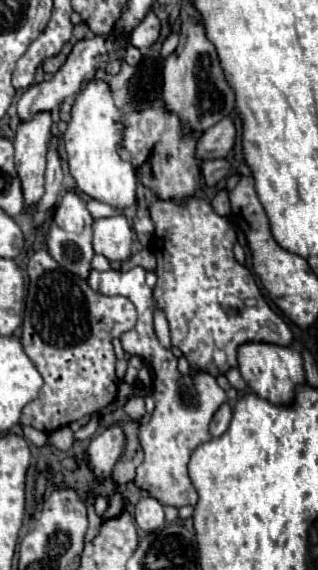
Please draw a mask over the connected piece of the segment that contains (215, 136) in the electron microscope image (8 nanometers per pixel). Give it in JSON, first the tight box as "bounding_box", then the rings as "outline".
{"bounding_box":[197,117,237,161],"outline":[[[227,117],[227,119],[221,119],[219,123],[215,123],[213,127],[209,127],[199,145],[197,145],[197,157],[201,161],[205,159],[217,159],[217,157],[225,157],[233,145],[235,145],[235,135],[237,135],[237,129],[235,129],[235,123]]]}

